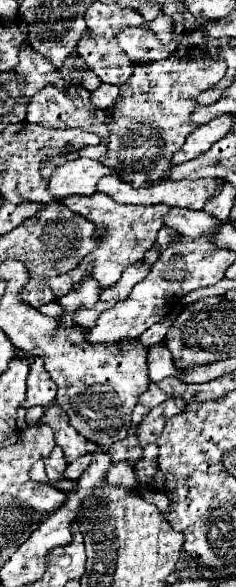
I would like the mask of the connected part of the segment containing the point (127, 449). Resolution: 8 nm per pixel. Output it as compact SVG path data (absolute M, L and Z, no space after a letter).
M127 436L125 440L113 444L109 448L109 454L113 454L113 462L111 464L117 464L117 462L123 462L127 460L129 464L135 464L139 458L141 458L141 446L137 442L137 436Z

